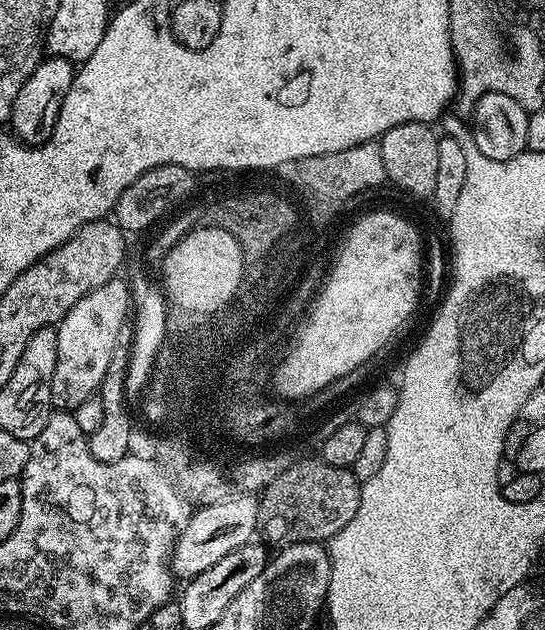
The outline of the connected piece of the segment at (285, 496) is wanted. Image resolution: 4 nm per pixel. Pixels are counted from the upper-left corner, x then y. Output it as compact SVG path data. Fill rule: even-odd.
M319 456L293 461L259 495L258 530L272 548L293 546L299 542L327 543L358 512L361 481L347 466L335 466Z

